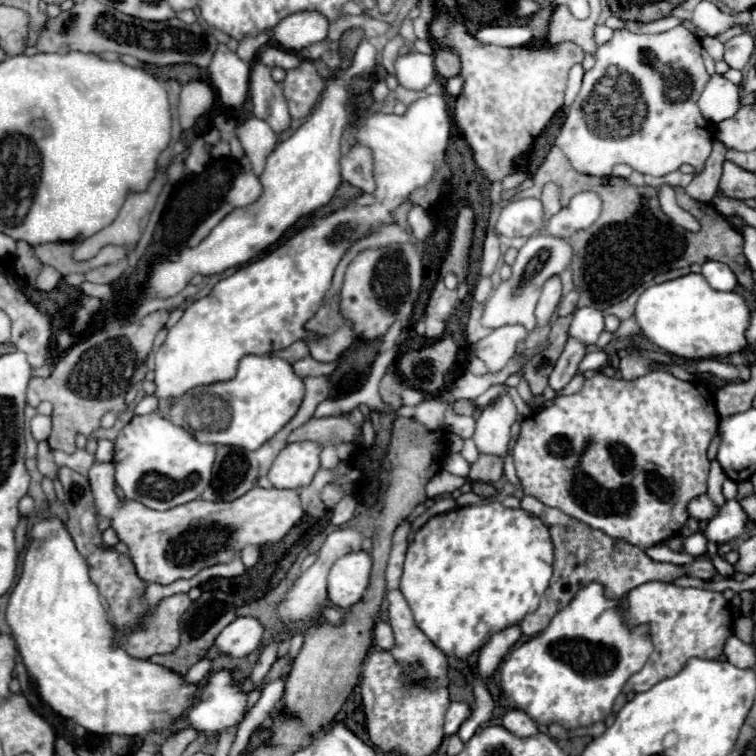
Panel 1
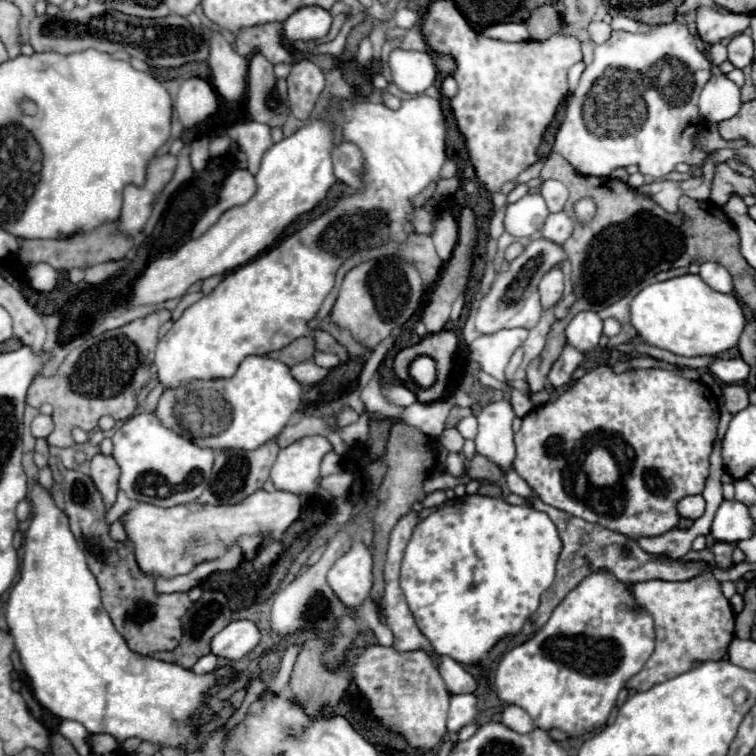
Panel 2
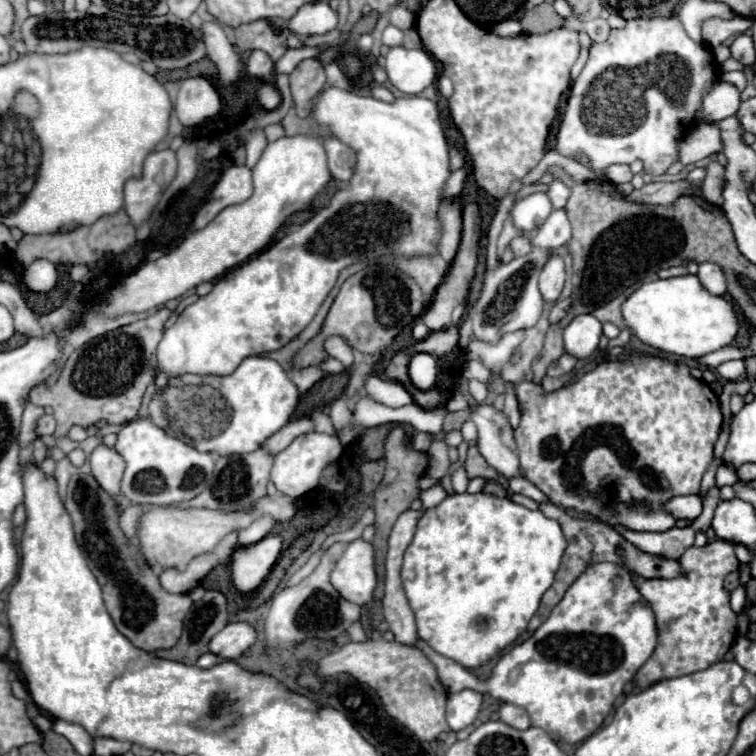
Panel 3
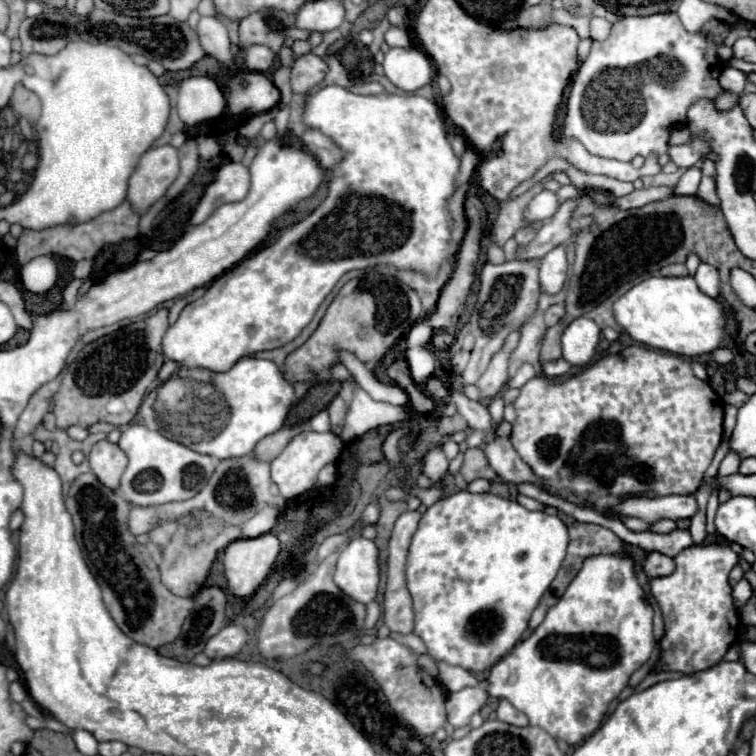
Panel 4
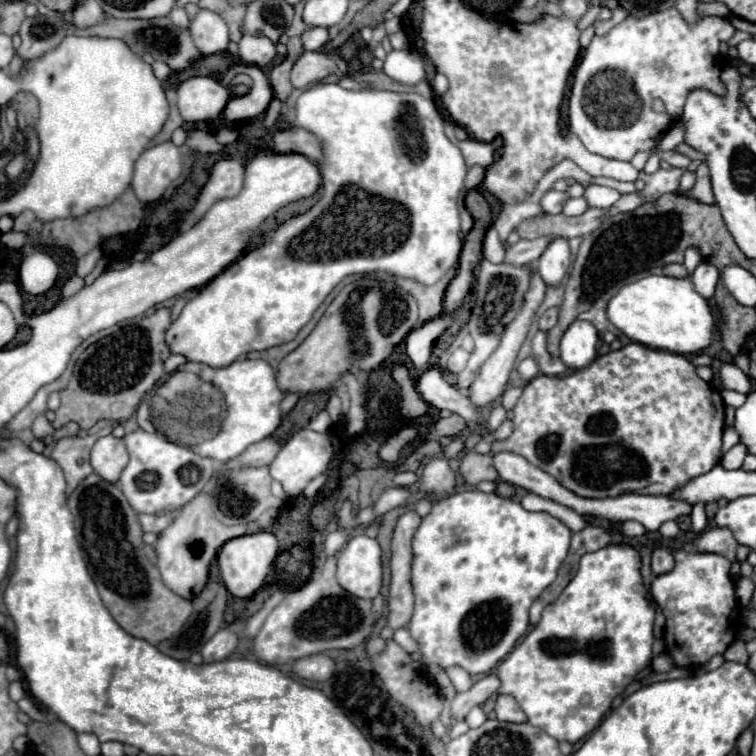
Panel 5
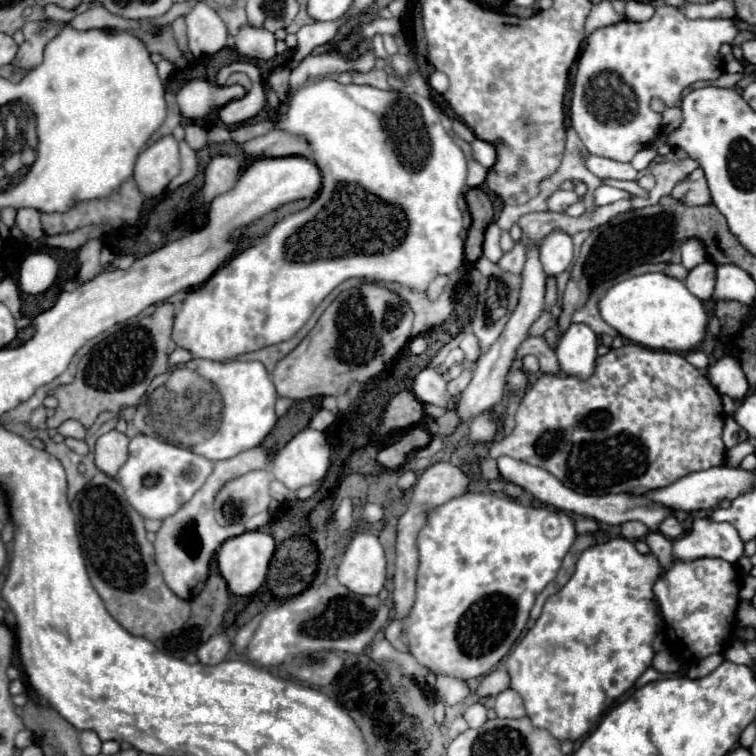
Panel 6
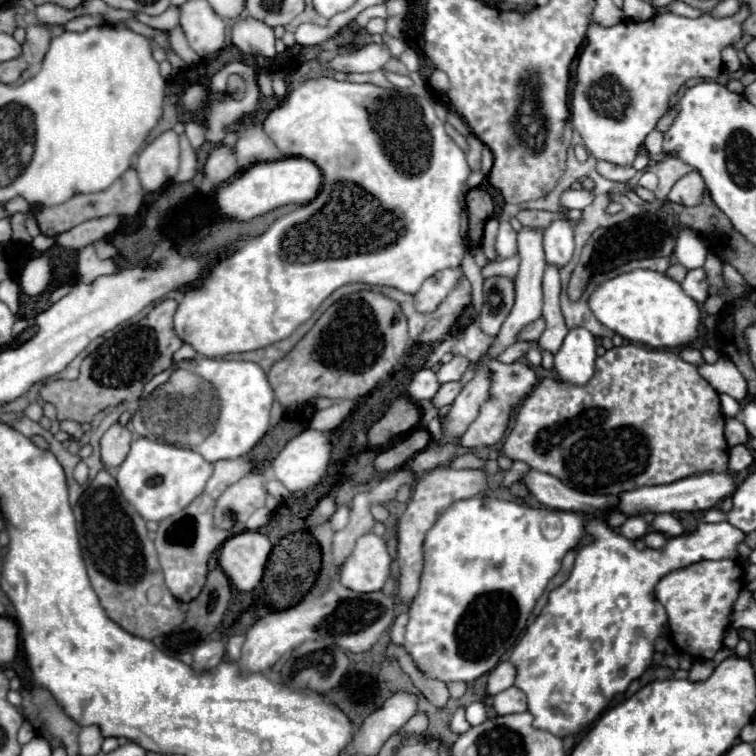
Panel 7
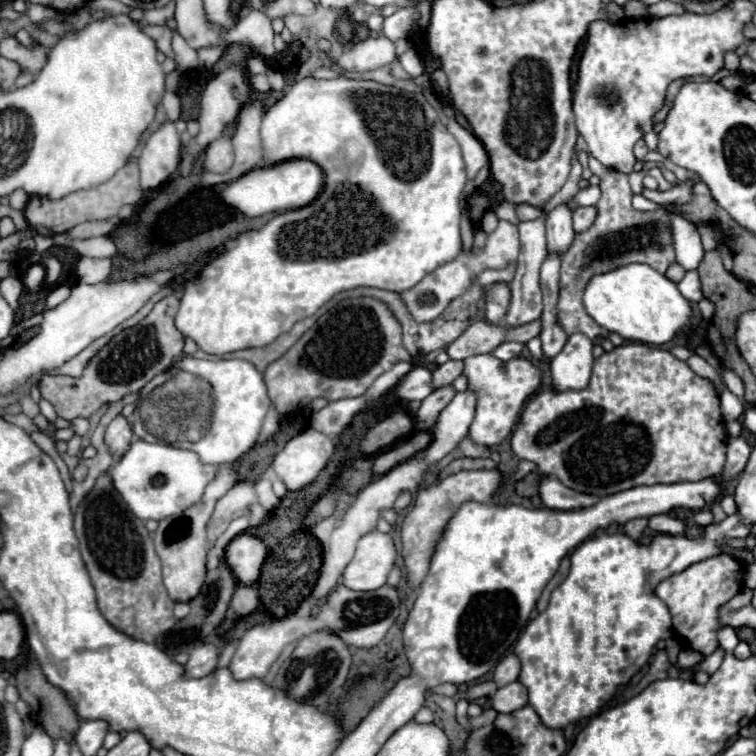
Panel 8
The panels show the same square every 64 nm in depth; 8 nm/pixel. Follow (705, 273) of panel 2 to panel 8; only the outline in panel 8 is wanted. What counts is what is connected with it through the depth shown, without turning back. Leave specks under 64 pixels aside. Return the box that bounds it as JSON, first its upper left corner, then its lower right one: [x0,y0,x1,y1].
[678,270,702,302]

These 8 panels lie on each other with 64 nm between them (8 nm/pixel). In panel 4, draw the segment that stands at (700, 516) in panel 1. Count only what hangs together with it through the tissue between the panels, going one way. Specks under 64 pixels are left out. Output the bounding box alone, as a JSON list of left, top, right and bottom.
[612,496,698,524]

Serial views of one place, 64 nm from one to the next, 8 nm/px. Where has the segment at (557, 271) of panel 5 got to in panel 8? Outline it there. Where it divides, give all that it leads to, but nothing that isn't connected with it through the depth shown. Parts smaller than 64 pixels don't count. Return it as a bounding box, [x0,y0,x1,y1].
[546,204,574,254]

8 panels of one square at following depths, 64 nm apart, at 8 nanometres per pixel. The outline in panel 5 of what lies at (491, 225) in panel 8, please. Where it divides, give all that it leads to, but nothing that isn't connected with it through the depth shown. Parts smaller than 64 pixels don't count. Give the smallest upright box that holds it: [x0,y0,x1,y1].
[484,226,504,264]

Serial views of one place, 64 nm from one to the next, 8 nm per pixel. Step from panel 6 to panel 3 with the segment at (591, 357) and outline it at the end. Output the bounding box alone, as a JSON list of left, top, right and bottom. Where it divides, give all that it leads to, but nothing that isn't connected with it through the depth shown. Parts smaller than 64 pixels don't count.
[564,314,602,360]

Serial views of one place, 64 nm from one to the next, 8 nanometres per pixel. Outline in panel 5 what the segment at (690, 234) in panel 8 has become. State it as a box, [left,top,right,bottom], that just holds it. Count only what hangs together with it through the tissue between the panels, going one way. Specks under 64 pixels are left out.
[684,248,704,272]

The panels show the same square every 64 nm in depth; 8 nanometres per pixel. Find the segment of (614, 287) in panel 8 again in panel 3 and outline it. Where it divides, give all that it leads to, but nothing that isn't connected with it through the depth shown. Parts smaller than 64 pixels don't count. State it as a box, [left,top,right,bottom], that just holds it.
[622,274,738,358]

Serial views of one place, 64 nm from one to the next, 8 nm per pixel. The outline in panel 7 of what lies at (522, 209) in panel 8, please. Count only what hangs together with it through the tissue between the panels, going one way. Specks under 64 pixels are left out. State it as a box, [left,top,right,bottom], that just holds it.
[516,210,560,230]

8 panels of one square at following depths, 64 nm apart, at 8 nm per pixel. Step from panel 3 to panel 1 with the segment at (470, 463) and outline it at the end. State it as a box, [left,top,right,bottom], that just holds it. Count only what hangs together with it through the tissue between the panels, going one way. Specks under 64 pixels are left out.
[468,454,504,482]

